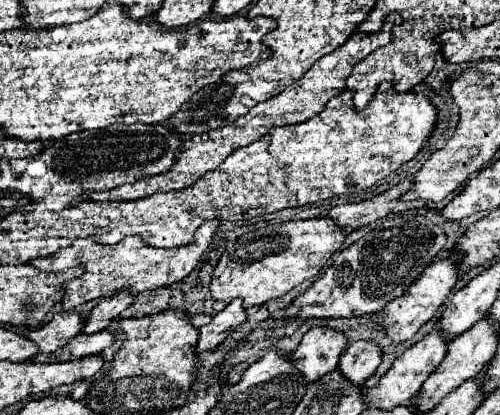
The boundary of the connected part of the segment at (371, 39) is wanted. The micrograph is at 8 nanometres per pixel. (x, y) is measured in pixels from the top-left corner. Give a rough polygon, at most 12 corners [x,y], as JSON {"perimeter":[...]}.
{"perimeter":[[356,32],[279,96],[183,142],[175,166],[93,192],[137,200],[183,190],[273,126],[301,124],[345,90],[353,66],[391,41]]}

